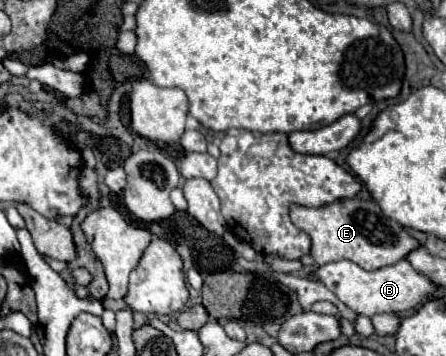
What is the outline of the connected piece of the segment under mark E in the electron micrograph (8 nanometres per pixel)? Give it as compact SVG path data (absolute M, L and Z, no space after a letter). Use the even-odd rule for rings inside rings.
M365 197L343 199L317 209L291 205L291 219L311 237L311 255L317 265L349 259L361 269L375 271L387 265L395 265L401 259L407 259L407 255L415 251L415 247L421 247L421 243L405 227L401 227L393 219L387 219L387 215L383 215L381 207L375 201Z

